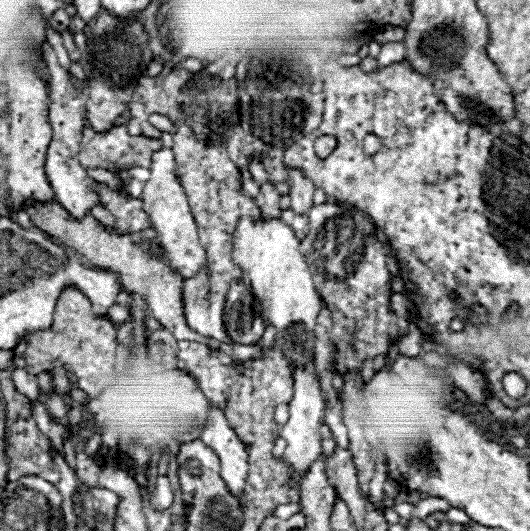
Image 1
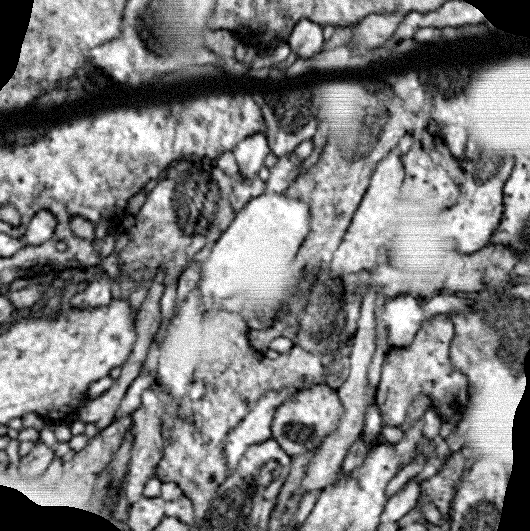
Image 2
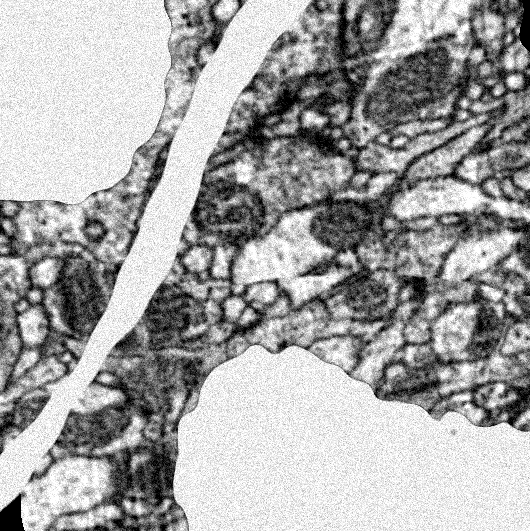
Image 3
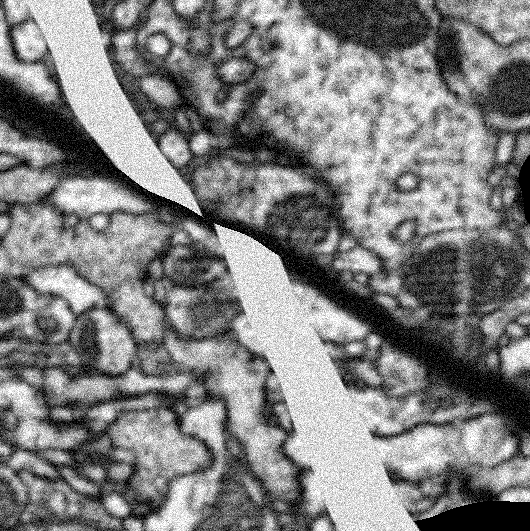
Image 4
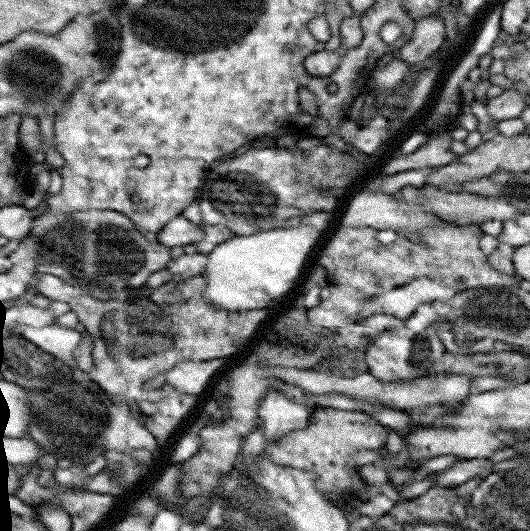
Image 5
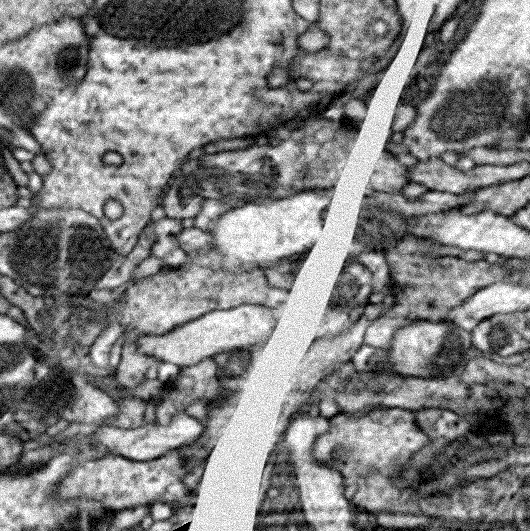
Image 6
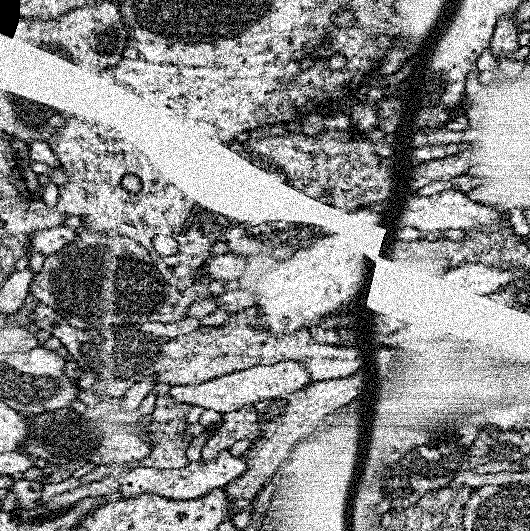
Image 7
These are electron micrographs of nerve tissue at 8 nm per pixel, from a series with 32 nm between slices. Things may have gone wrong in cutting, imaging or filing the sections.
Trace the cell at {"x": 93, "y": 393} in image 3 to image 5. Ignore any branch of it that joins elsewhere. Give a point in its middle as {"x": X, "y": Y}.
{"x": 35, "y": 358}

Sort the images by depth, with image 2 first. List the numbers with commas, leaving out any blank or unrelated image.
2, 5, 4, 1, 7, 6, 3

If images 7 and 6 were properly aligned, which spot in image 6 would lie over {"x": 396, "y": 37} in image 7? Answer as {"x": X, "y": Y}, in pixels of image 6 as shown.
{"x": 363, "y": 60}

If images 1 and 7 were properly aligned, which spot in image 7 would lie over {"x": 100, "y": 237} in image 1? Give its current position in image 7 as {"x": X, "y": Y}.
{"x": 261, "y": 449}

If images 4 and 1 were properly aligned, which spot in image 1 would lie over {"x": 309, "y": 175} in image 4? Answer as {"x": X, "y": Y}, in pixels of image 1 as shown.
{"x": 381, "y": 238}

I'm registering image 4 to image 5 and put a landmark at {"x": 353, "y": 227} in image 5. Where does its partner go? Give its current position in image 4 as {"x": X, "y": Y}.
{"x": 129, "y": 214}

